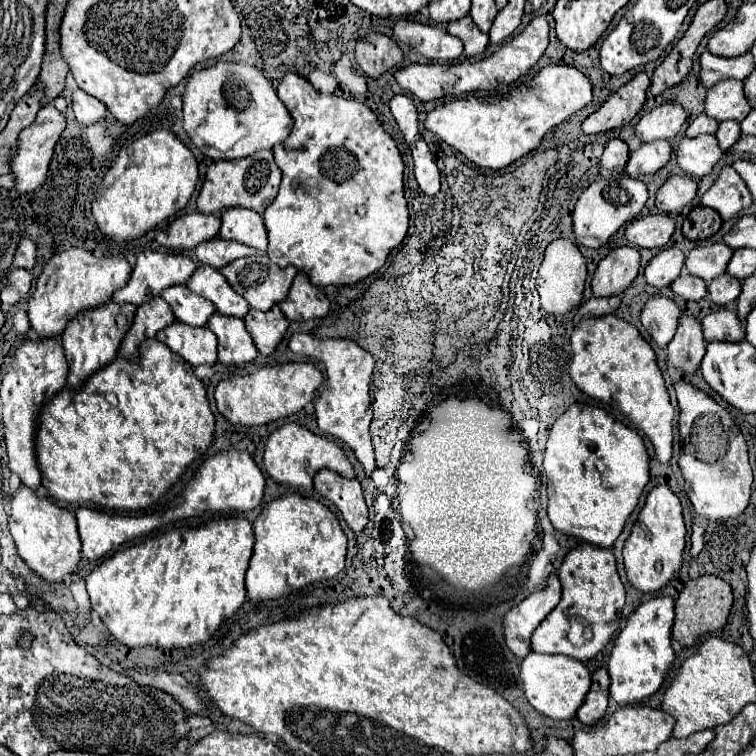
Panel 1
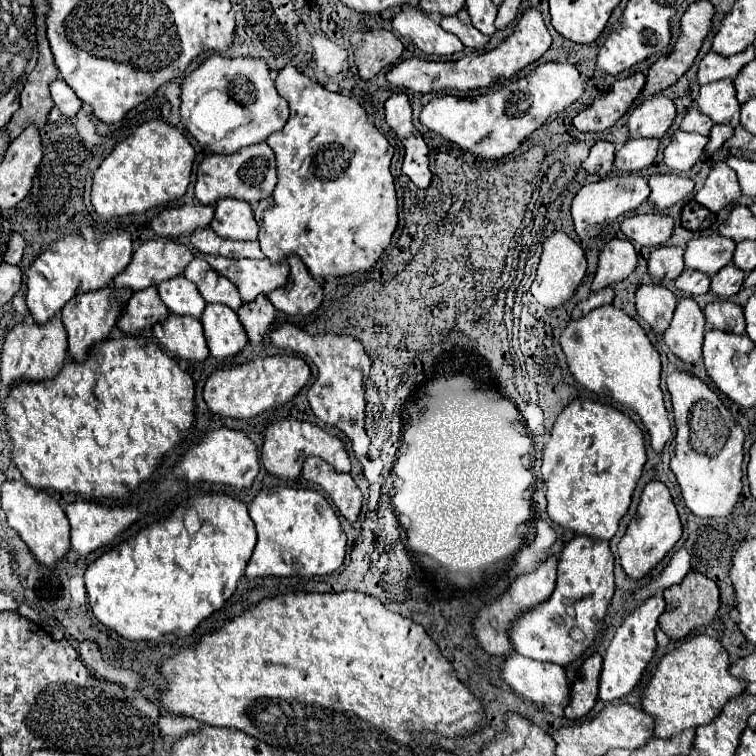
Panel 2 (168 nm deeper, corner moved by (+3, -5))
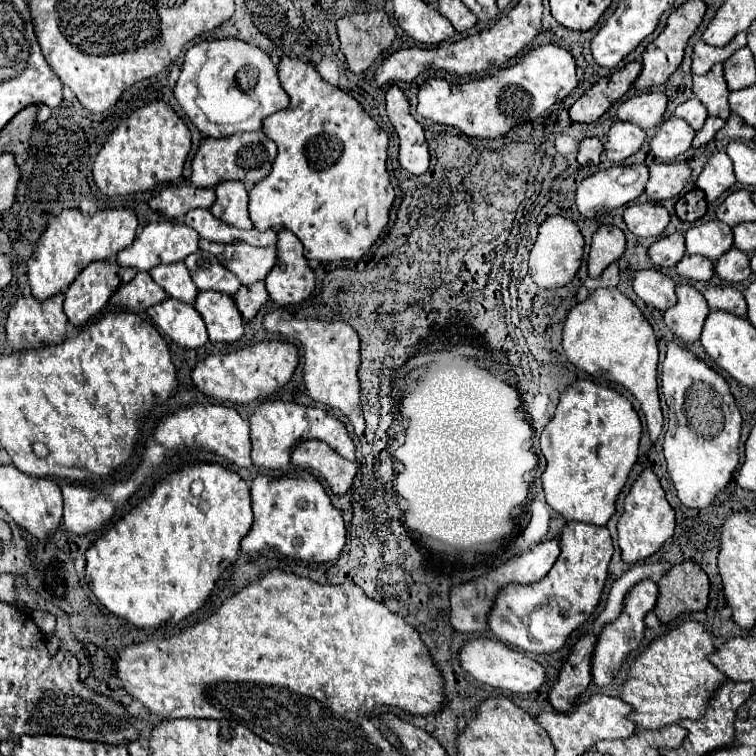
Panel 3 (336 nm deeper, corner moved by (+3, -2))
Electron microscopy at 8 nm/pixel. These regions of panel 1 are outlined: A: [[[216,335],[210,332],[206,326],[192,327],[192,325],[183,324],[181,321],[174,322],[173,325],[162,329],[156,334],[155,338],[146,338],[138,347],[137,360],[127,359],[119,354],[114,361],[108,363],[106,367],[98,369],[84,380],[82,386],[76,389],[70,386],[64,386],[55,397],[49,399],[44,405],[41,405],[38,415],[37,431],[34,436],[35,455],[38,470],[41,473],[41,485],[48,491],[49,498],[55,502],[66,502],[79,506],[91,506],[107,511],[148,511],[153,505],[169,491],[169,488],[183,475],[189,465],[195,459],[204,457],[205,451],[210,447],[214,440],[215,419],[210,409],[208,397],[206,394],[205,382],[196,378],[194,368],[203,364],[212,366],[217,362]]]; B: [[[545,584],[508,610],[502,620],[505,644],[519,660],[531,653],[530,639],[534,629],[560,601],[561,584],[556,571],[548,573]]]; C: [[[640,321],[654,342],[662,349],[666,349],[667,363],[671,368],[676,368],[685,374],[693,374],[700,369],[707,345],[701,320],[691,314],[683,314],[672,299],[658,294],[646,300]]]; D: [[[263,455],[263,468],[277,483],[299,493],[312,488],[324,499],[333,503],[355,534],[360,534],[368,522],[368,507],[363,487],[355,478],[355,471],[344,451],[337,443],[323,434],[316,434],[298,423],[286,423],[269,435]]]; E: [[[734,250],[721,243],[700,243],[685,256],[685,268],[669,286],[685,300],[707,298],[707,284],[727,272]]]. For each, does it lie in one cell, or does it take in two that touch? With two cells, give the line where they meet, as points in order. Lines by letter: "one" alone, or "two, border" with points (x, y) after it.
A: two, border (154, 338), (163, 342), (193, 368)
B: one
C: two, border (682, 313), (679, 316), (673, 337), (666, 345), (666, 348)
D: two, border (354, 478), (345, 477), (328, 468), (320, 468), (312, 478), (313, 487)
E: two, border (684, 271), (686, 270), (693, 275), (699, 276), (707, 283)

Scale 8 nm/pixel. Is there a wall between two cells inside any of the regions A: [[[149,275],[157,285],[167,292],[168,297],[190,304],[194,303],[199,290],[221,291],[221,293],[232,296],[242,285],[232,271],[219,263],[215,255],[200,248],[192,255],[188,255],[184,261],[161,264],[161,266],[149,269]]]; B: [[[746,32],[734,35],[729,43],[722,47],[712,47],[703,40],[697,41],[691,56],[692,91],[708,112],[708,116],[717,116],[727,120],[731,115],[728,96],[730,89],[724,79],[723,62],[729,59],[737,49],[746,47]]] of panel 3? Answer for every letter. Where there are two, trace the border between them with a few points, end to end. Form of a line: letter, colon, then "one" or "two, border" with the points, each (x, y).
A: two, border (184, 261), (192, 282), (199, 289)
B: two, border (722, 63), (715, 62), (703, 74), (694, 74)

